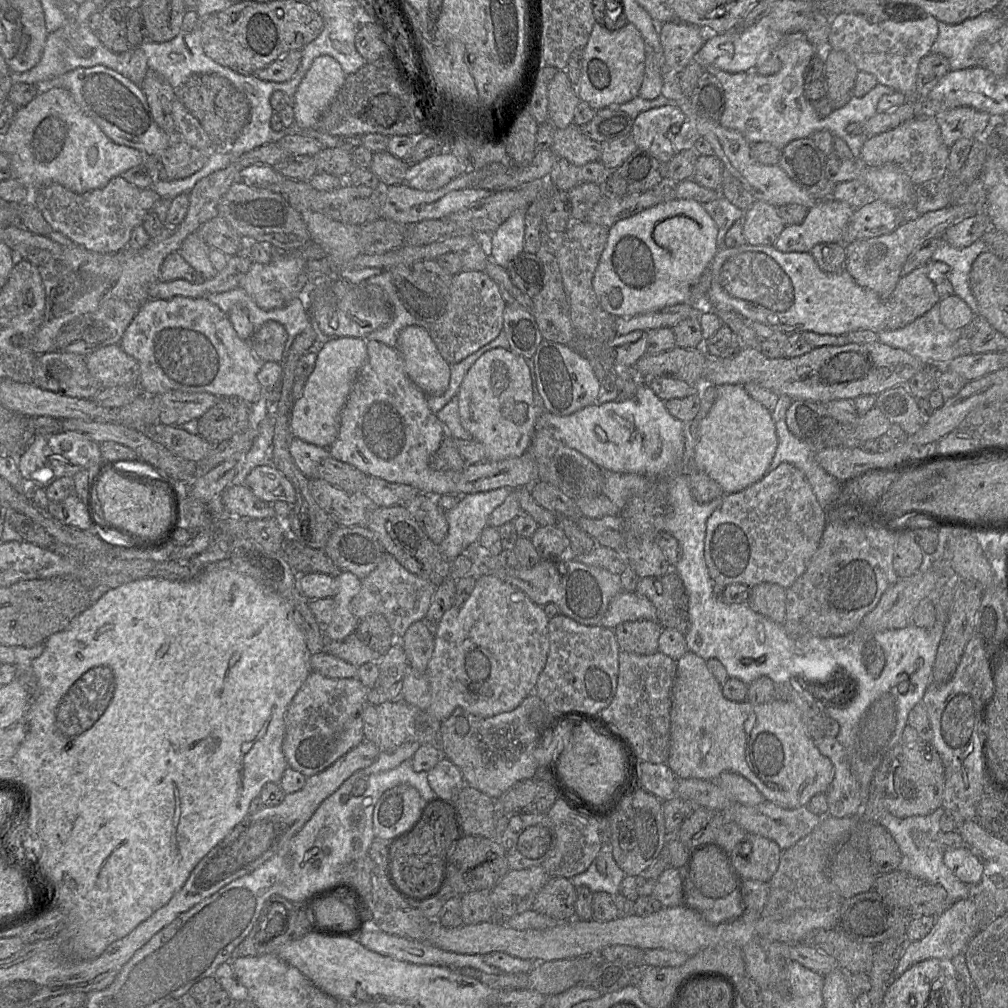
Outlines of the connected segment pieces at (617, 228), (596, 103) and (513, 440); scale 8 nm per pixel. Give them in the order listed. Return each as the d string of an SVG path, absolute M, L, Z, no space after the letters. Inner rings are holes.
M669 199L655 206L649 207L629 218L622 219L613 224L608 229L608 237L605 248L601 253L598 265L596 267L592 280L593 290L597 296L600 306L613 317L629 317L638 314L648 313L662 309L667 306L690 302L691 288L699 281L703 272L709 268L716 252L717 226L713 219L705 211L703 204L692 199ZM613 291L619 291L622 294L622 304L618 308L614 308L609 303L609 294Z
M595 23L583 48L578 82L580 101L587 103L595 111L631 101L638 96L644 75L645 59L646 44L633 24L626 23L618 30L610 30Z
M494 348L471 366L458 390L460 422L485 448L485 461L523 455L536 431L538 411L533 401L526 359L510 349Z

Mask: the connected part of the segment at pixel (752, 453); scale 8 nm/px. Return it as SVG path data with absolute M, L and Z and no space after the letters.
M724 384L717 387L717 396L708 414L700 421L695 462L709 477L715 480L724 494L737 493L761 480L776 452L778 437L771 412L752 399L743 385Z

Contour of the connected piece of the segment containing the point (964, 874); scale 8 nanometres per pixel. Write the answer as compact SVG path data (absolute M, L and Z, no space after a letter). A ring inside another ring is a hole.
M970 847L945 850L943 861L966 884L978 884L982 879L985 862Z

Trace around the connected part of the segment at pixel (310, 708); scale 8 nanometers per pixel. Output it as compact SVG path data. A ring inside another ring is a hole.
M311 671L285 715L282 750L288 767L311 777L364 741L362 712L369 690L357 677L329 678Z

